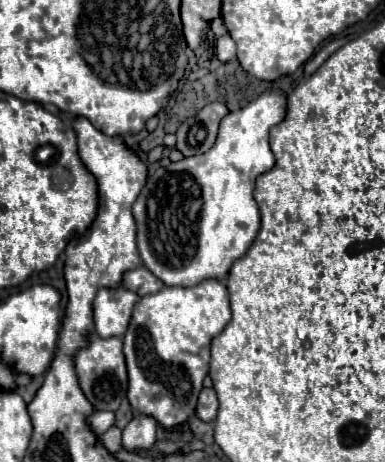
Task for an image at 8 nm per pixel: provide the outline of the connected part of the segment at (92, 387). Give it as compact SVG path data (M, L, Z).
M96 333L90 335L90 345L82 351L78 351L76 359L76 373L80 381L80 389L86 395L86 399L92 403L94 409L100 411L116 411L126 397L128 389L128 379L126 379L126 361L122 353L122 339L120 337L110 337L102 339Z

